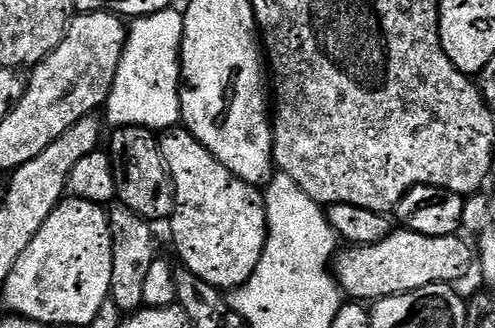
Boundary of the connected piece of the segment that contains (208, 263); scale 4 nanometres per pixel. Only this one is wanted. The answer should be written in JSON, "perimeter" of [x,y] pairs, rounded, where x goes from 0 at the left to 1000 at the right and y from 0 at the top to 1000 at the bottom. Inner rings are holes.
{"perimeter":[[[374,387],[333,396],[319,418],[319,445],[335,524],[352,564],[352,652],[339,668],[343,710],[352,720],[352,759],[366,805],[388,838],[428,863],[428,875],[471,887],[487,875],[517,826],[537,750],[537,619],[531,591],[515,567],[493,558],[453,497],[444,497]]]}

